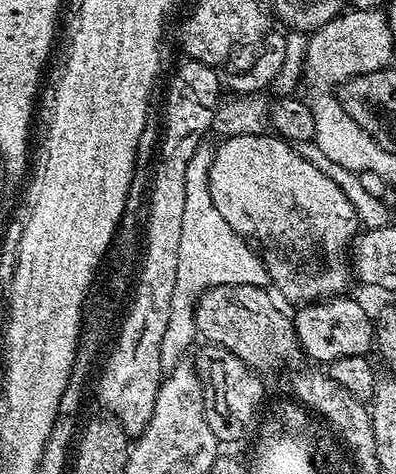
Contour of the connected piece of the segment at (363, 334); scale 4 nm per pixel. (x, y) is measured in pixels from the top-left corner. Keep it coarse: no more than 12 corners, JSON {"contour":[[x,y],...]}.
{"contour":[[332,295],[293,313],[302,352],[330,363],[367,357],[372,314]]}

